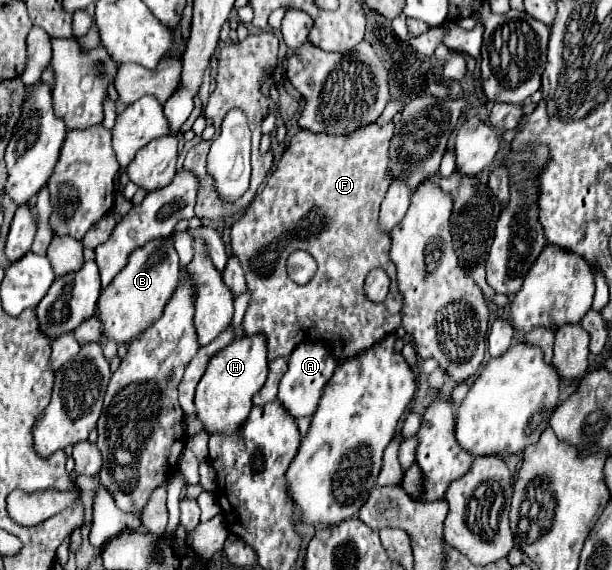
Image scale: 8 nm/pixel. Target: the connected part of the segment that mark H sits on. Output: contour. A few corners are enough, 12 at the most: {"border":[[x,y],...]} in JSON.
{"border":[[263,333],[209,359],[195,391],[207,433],[233,433],[267,381]]}

